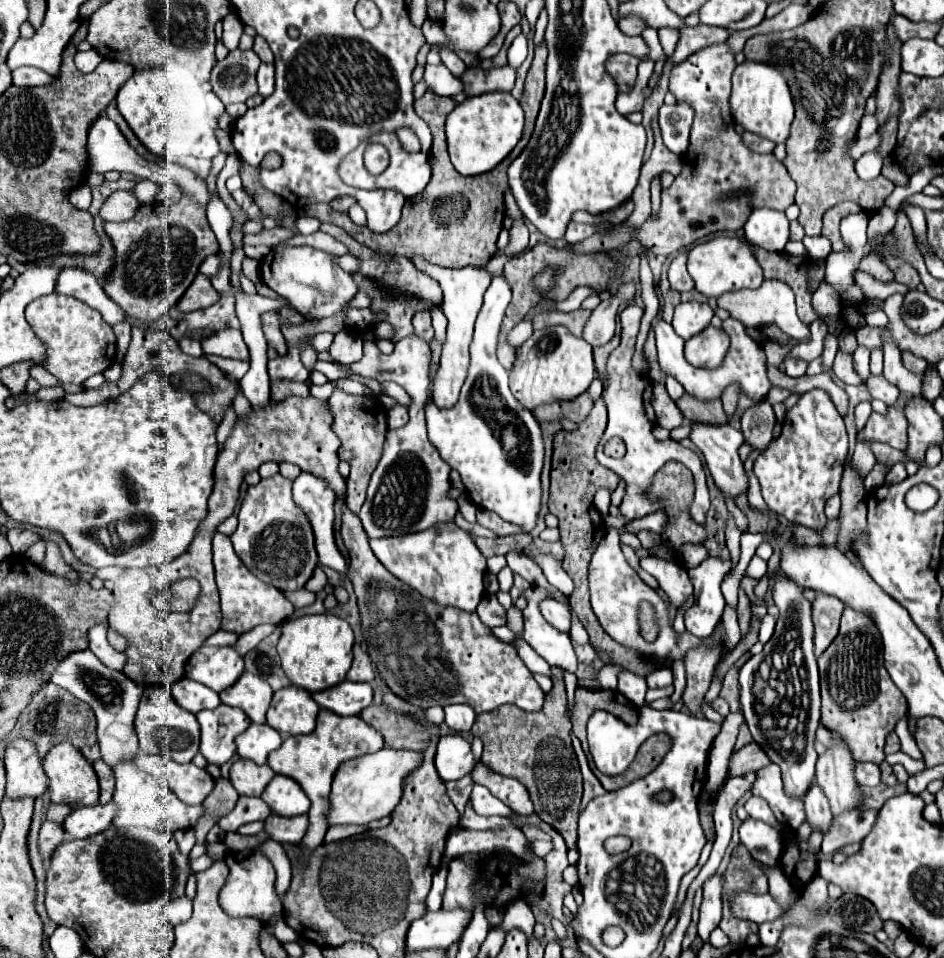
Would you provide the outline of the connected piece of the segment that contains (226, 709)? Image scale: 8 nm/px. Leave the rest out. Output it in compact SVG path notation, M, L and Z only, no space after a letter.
M223 703L213 711L199 711L197 721L201 725L201 753L215 765L223 765L235 755L235 737L251 725L241 709Z

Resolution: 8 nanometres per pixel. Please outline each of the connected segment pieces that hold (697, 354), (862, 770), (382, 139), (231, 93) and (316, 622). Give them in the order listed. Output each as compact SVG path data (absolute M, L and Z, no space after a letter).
M709 325L703 333L685 341L685 359L695 367L715 369L721 365L729 347L729 335L723 329Z
M857 763L855 775L857 775L859 785L865 785L865 787L875 787L875 785L881 783L879 767L873 765L873 763Z
M375 133L367 143L381 143L391 155L391 163L379 175L375 189L395 189L405 197L415 197L429 183L429 157L425 153L407 153L395 133Z
M229 51L223 61L217 61L211 71L211 87L215 95L225 103L247 101L257 93L255 73L261 61L253 51Z
M319 613L285 619L283 623L279 623L279 627L281 637L277 643L277 653L281 657L283 671L287 673L293 685L315 693L345 681L353 659L353 631L345 619L331 613Z

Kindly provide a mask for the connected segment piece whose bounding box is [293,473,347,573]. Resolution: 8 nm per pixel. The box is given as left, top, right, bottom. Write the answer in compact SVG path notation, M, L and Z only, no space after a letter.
M301 473L293 481L293 501L311 521L319 563L339 573L347 573L347 563L333 539L335 493L331 493L331 489L327 489L327 483L319 481L315 475Z

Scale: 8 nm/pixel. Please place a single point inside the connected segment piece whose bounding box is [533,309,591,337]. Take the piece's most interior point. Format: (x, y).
(574, 321)

